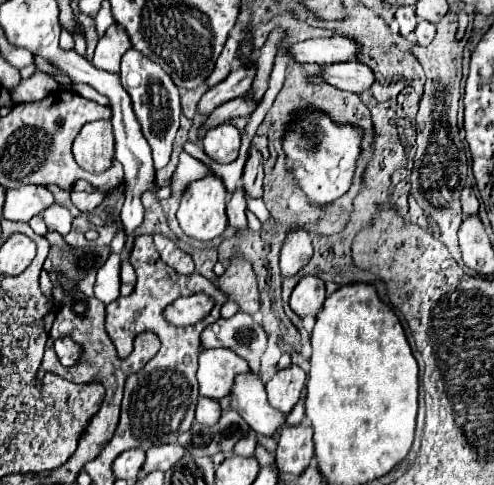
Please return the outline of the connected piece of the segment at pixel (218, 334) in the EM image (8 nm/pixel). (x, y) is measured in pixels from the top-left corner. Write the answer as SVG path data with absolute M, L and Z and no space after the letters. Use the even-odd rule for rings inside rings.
M237 313L231 319L219 319L213 325L209 325L201 333L201 347L203 349L237 349L235 353L243 357L253 373L259 373L261 355L267 347L267 333L259 323L253 321L247 313ZM237 345L237 347L235 347Z

